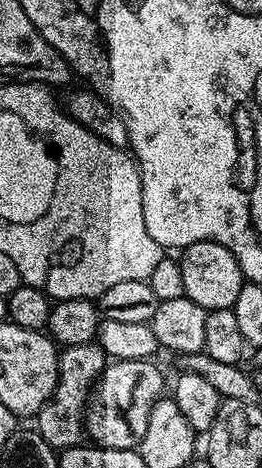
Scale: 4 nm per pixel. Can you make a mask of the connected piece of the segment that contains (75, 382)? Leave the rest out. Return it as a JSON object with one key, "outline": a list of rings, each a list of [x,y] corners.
{"outline":[[[97,342],[88,345],[76,345],[65,348],[58,356],[58,380],[52,397],[39,409],[36,416],[36,430],[48,445],[55,449],[77,447],[84,439],[86,405],[90,402],[90,393],[108,362]]]}

